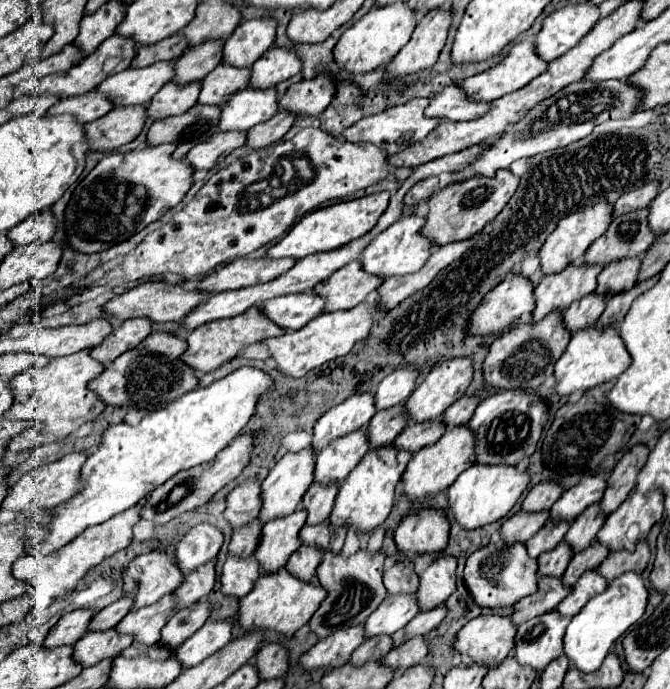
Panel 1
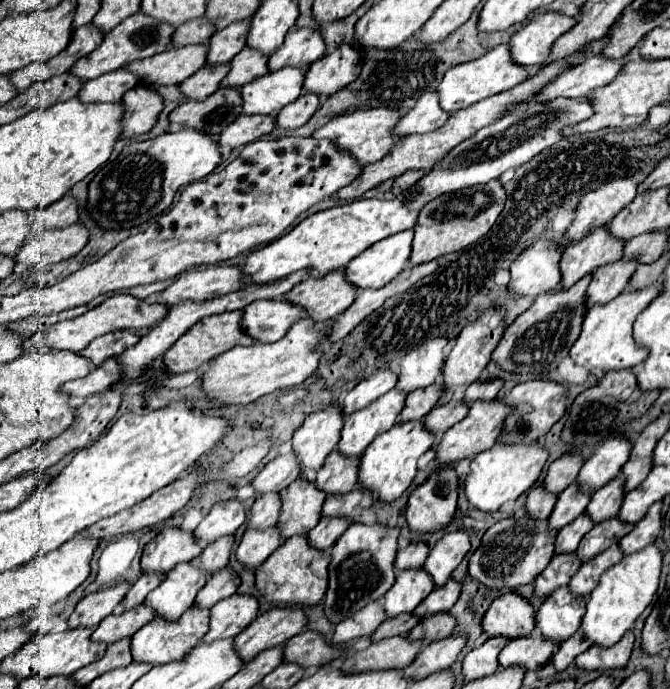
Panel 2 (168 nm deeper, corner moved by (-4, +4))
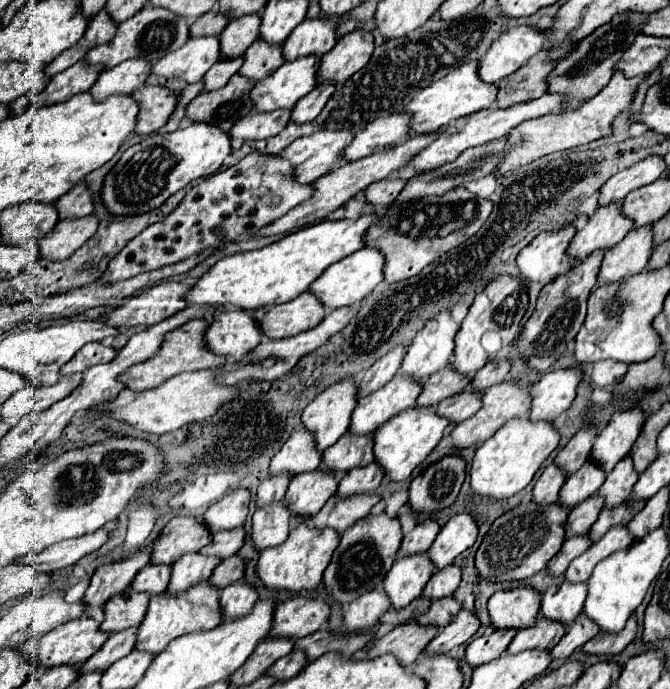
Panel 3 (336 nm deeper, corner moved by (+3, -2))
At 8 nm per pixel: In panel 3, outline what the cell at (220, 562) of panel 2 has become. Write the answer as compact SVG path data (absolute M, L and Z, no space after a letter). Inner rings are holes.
M239 527L235 531L219 531L213 535L211 543L205 545L199 553L201 555L211 555L211 557L217 557L217 559L227 559L231 555L235 555L241 545L243 545L243 539L245 539L245 531Z

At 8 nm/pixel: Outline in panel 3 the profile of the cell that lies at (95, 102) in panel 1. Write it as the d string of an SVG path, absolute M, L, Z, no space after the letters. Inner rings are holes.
M131 59L127 63L119 63L111 71L101 73L95 85L89 89L89 93L93 95L95 101L107 99L111 95L131 95L145 83L149 67L151 63L143 63L143 59Z

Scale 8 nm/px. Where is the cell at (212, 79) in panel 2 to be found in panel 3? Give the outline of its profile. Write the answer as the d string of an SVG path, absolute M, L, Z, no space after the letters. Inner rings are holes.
M237 57L237 59L219 59L217 63L213 63L211 69L203 77L203 83L205 83L203 91L209 93L209 91L217 91L223 85L227 85L227 81L239 71L241 63L243 63L243 57Z

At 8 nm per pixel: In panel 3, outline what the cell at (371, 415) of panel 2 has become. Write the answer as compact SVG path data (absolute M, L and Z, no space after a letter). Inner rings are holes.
M395 375L385 387L357 401L347 433L371 435L373 431L377 431L379 425L413 407L419 395L419 387L421 383L411 383L411 379Z

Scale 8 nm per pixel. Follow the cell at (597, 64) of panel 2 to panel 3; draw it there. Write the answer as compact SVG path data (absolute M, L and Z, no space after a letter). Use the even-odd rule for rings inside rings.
M545 93L543 97L539 99L531 99L527 103L517 103L517 105L511 105L507 109L499 109L499 107L489 107L485 111L477 111L473 115L465 115L463 119L455 119L455 123L449 123L437 141L433 141L429 147L425 147L403 171L407 175L415 175L419 171L429 171L429 169L435 169L451 159L455 159L455 155L459 155L461 151L465 151L467 147L475 147L475 145L483 145L487 141L493 141L493 139L499 139L499 137L505 137L509 135L509 131L513 127L517 127L519 123L527 121L527 119L537 119L537 117L543 117L547 113L553 113L557 111L563 101L567 101L567 95L561 95L561 93Z

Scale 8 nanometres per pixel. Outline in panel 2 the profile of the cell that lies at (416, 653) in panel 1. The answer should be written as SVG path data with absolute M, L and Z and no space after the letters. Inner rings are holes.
M436 613L434 617L424 617L410 633L408 637L424 639L424 641L438 641L442 637L448 637L452 629L456 627L456 617L452 613Z

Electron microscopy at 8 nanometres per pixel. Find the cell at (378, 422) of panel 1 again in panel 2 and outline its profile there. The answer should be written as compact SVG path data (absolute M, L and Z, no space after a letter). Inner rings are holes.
M436 381L434 385L426 389L418 389L408 395L406 407L402 409L398 421L416 421L424 419L426 413L430 413L438 405L438 397L442 397L442 383Z

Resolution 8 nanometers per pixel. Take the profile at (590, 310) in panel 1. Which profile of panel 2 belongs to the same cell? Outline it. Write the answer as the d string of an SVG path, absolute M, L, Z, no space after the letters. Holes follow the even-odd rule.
M618 259L610 265L602 265L602 269L594 271L594 279L588 287L586 305L602 305L618 297L632 279L634 271L638 267L638 261L634 259Z

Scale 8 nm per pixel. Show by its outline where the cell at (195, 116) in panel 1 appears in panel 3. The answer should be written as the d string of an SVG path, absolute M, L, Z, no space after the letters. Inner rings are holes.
M233 75L225 87L213 93L197 95L185 109L185 117L229 131L237 119L251 111L249 91L255 83L241 75Z

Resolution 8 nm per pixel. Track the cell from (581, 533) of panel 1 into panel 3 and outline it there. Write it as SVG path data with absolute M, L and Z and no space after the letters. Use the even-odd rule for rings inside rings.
M625 457L623 461L619 461L615 465L615 469L607 475L605 483L599 487L597 495L605 499L605 507L607 509L613 509L621 503L627 501L635 481L637 481L637 473L633 469L633 463L631 463L631 457Z

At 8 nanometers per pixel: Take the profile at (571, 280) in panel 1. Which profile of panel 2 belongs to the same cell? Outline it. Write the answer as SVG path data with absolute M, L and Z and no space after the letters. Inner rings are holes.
M606 225L594 229L594 233L586 235L578 243L570 243L560 261L562 287L570 287L584 275L596 271L600 265L620 259L624 245L626 241L614 241L614 237L606 233Z

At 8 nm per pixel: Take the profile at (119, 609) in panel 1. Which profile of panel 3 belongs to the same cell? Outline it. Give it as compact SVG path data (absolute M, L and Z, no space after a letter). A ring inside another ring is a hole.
M147 565L135 575L129 591L131 593L143 593L145 591L149 595L161 595L167 591L169 577L171 577L169 565Z

